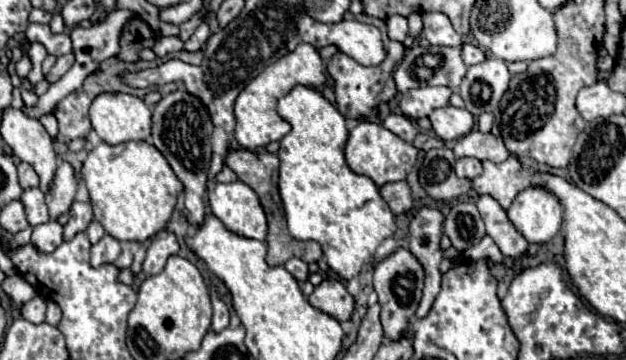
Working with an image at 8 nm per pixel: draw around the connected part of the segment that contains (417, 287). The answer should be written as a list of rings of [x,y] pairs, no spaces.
[[[397,249],[393,255],[377,263],[375,273],[373,273],[373,287],[379,295],[379,305],[381,305],[381,323],[385,329],[385,335],[389,339],[399,339],[399,335],[407,329],[409,317],[417,311],[417,305],[421,301],[421,291],[423,291],[423,265],[411,257],[409,249]]]

